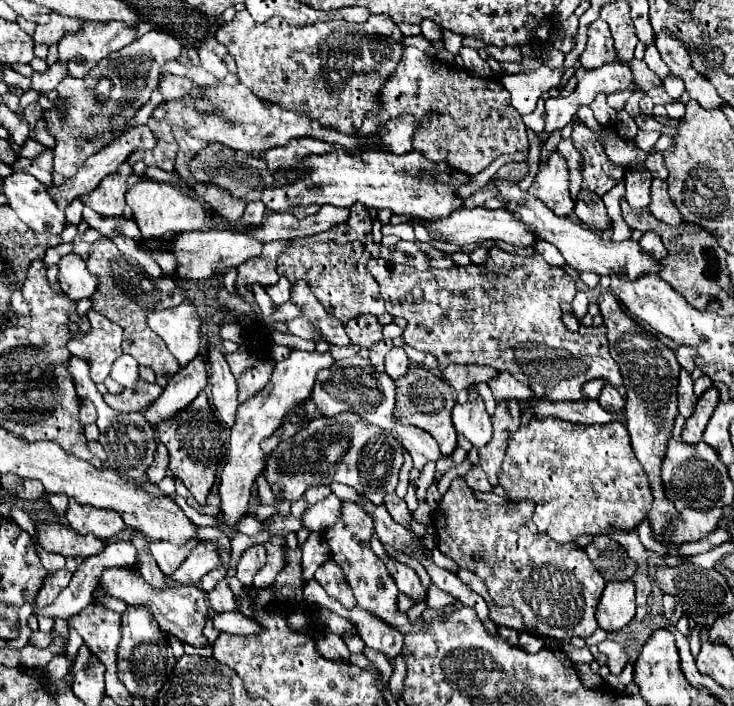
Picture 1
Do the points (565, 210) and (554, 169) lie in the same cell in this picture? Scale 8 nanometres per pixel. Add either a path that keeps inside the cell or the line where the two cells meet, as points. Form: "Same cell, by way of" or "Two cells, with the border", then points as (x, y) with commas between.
Same cell, by way of (555, 190)

